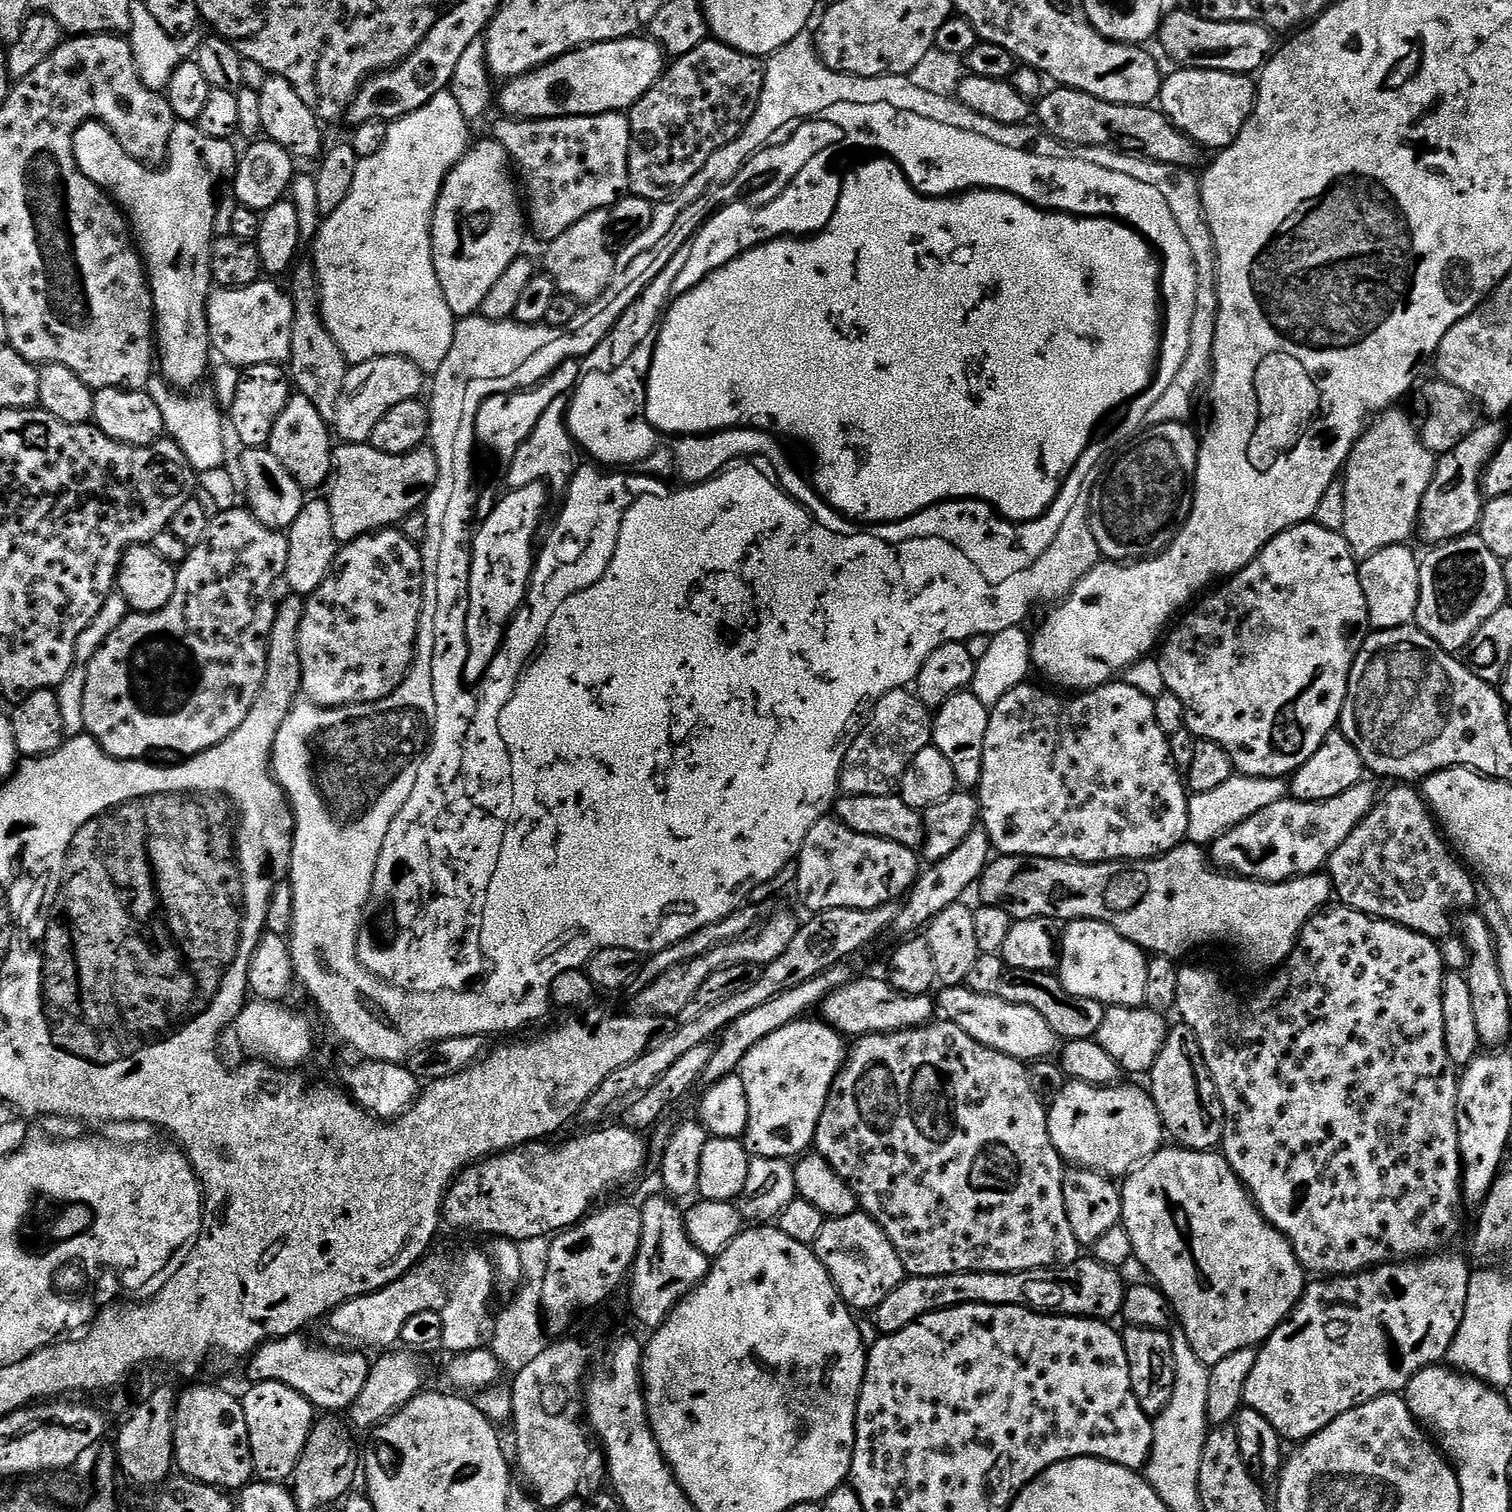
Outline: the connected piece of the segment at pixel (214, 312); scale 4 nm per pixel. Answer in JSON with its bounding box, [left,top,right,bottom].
[208,278,292,370]

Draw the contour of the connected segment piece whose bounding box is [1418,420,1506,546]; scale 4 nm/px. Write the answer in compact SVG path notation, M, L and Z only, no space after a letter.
M1490 420L1490 423L1479 423L1454 450L1450 450L1436 461L1436 473L1432 476L1430 486L1422 498L1418 536L1428 546L1447 544L1460 536L1471 536L1480 527L1480 515L1484 513L1485 497L1480 490L1480 478L1485 464L1500 449L1506 439L1503 421Z

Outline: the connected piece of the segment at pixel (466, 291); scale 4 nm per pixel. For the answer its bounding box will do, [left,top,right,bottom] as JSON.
[432,138,526,318]

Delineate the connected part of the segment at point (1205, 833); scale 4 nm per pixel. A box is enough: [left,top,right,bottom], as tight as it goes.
[1188,774,1286,846]

